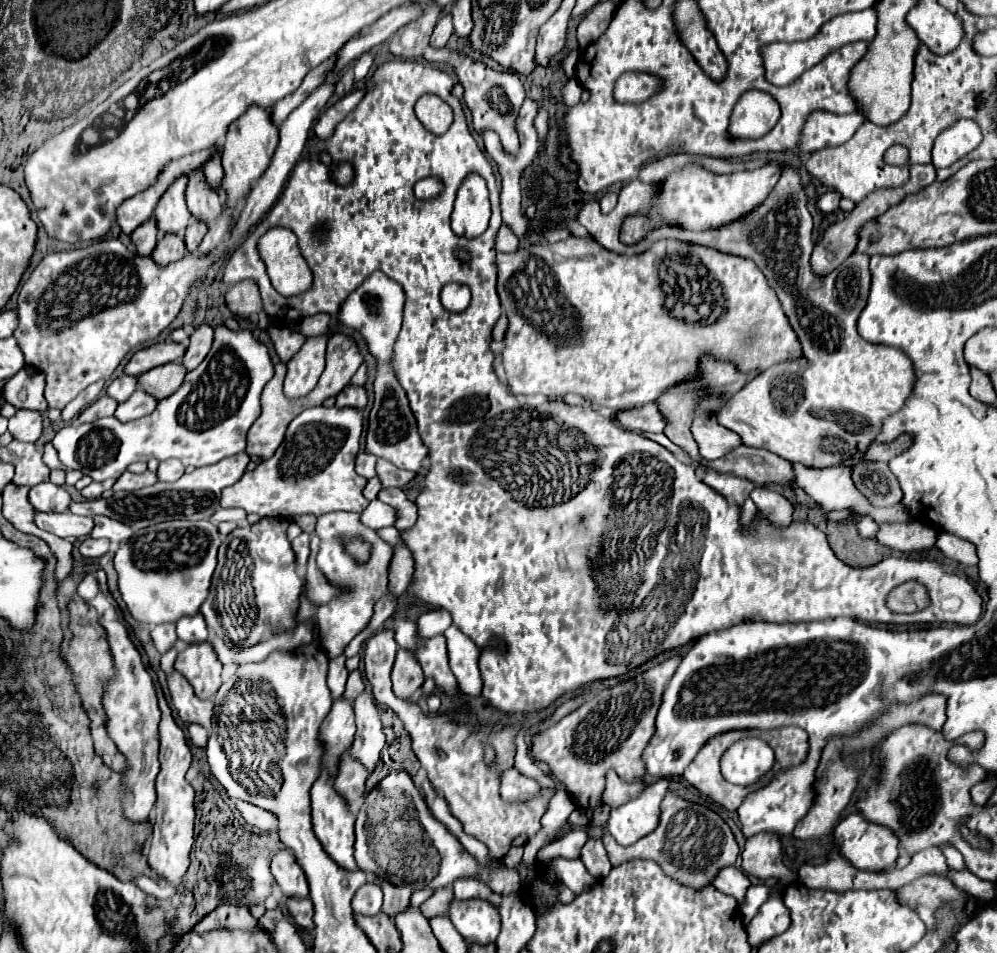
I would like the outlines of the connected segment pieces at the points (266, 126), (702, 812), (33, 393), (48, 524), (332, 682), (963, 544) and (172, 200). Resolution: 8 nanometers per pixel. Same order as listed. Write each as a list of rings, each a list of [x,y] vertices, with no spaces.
[[[251,108],[251,112],[247,112],[247,116],[235,120],[235,124],[231,124],[231,128],[227,132],[227,140],[223,144],[223,172],[225,172],[225,176],[221,180],[219,190],[215,190],[217,194],[223,196],[223,212],[219,214],[217,222],[210,226],[199,245],[198,250],[201,253],[211,252],[223,240],[223,236],[229,232],[229,224],[233,220],[233,212],[237,208],[237,202],[251,192],[255,180],[259,180],[259,176],[267,170],[275,148],[277,148],[277,128],[271,124],[269,112],[263,112],[263,108]]]
[[[675,794],[665,796],[661,804],[661,822],[651,834],[647,834],[647,838],[637,840],[635,844],[625,848],[619,846],[615,838],[606,833],[603,836],[603,844],[613,866],[637,858],[649,858],[655,860],[663,868],[663,872],[675,882],[693,890],[709,886],[715,880],[717,872],[725,866],[733,866],[739,856],[739,846],[725,820],[719,820],[713,810],[699,804],[691,804]]]
[[[25,368],[13,376],[5,384],[3,398],[11,402],[15,408],[29,408],[29,410],[47,410],[47,400],[43,398],[43,388],[45,388],[45,374],[37,376],[27,376]]]
[[[35,510],[35,524],[59,538],[83,538],[91,534],[93,520],[75,516],[71,512],[39,512]]]
[[[345,654],[329,660],[329,688],[333,690],[333,700],[337,700],[345,692],[345,682],[347,682],[347,668],[345,668]]]
[[[947,534],[947,538],[939,538],[939,544],[937,548],[951,560],[957,560],[965,566],[975,566],[977,564],[977,552],[975,552],[975,546],[967,540],[961,540],[953,534]]]
[[[185,176],[183,180],[175,180],[167,196],[163,196],[163,200],[159,200],[155,208],[155,220],[157,220],[157,228],[161,236],[163,234],[177,234],[177,236],[185,234],[187,222],[191,218],[185,206],[185,186],[187,186]]]

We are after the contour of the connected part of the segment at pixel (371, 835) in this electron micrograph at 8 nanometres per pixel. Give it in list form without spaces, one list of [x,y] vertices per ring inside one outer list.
[[[383,782],[375,786],[359,808],[355,822],[355,862],[357,866],[393,886],[421,888],[445,888],[457,878],[475,876],[481,878],[497,894],[519,892],[519,874],[511,868],[495,872],[495,876],[483,876],[479,862],[467,854],[461,842],[431,816],[419,788],[385,788]]]

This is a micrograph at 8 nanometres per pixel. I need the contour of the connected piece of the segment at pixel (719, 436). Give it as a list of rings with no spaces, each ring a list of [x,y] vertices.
[[[699,412],[693,418],[693,436],[699,444],[699,454],[707,460],[721,458],[741,444],[739,436],[721,426],[711,412]]]

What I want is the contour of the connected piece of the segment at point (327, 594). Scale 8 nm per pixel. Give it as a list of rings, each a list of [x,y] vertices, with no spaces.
[[[316,534],[311,535],[311,553],[308,558],[307,573],[305,576],[307,597],[319,606],[328,604],[333,597],[344,591],[340,587],[333,586],[317,566],[316,557],[319,552],[320,542],[320,538]]]

